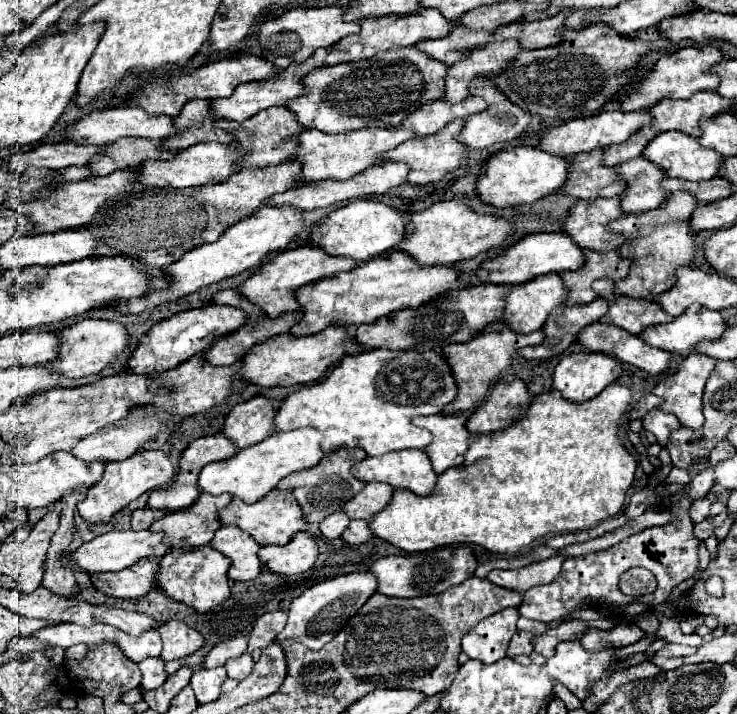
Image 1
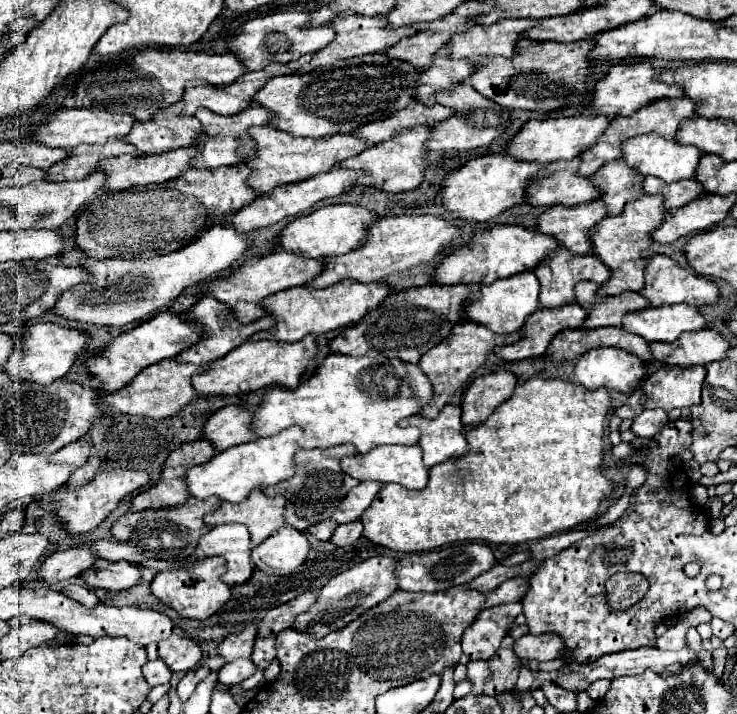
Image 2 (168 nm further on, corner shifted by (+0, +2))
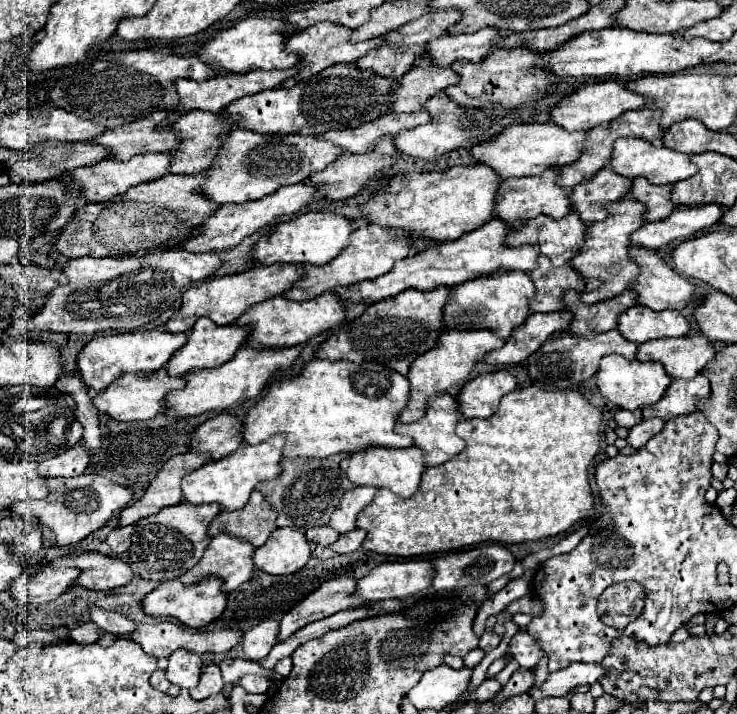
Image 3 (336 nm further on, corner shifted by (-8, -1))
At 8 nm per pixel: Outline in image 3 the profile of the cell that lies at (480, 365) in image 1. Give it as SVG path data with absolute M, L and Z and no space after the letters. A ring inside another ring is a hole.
M444 331L444 333L440 333L436 347L430 349L428 353L424 353L422 357L416 357L416 361L412 361L412 365L410 365L410 371L408 371L410 397L408 397L406 407L398 413L398 421L410 423L410 421L418 421L420 417L424 417L428 397L432 397L440 391L448 391L456 397L456 393L470 379L472 367L484 357L484 353L500 349L502 345L504 345L504 341L488 331Z

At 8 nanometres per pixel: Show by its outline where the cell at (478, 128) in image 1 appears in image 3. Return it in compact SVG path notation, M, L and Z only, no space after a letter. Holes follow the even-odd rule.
M444 91L430 97L422 105L422 109L430 113L430 121L426 125L420 125L420 127L408 129L408 131L400 131L392 137L392 143L398 149L398 153L410 155L410 157L434 159L434 157L448 153L456 147L468 145L472 139L476 141L486 135L486 111L484 109L464 109L464 107L456 105L454 101L450 101Z

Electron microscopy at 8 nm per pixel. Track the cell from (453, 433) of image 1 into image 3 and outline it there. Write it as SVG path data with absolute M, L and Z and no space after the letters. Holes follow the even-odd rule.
M438 393L436 397L428 399L428 407L426 407L426 415L420 421L414 423L396 423L396 433L408 435L414 439L414 445L418 449L424 451L424 461L428 467L434 465L442 465L448 459L452 459L456 453L460 453L464 449L464 441L454 433L456 423L462 419L460 411L458 411L458 403L450 393Z

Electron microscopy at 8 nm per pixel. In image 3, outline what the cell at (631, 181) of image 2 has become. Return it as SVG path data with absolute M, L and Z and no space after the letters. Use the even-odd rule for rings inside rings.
M608 167L600 169L596 175L578 183L570 193L570 209L574 209L586 225L594 221L604 221L608 215L604 205L622 201L630 193L630 179L612 173Z

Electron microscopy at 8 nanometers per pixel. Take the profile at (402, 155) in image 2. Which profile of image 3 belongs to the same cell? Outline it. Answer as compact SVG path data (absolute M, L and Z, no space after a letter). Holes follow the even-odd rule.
M380 137L376 143L374 143L374 149L370 153L362 153L362 155L350 155L350 153L344 153L340 155L332 165L328 165L326 169L322 171L316 171L312 173L312 177L308 177L308 183L314 185L314 187L320 187L322 189L322 195L326 199L332 199L332 201L338 201L338 199L346 199L346 197L352 197L356 195L364 185L366 185L366 179L372 179L374 175L390 169L396 161L398 153L396 153L396 147L392 145L392 137Z

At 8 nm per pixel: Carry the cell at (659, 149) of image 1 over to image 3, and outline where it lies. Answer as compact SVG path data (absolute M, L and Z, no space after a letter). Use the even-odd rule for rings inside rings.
M620 137L618 141L614 141L610 169L622 177L628 177L628 179L642 175L654 185L672 185L672 183L688 179L696 173L696 165L692 165L688 161L688 155L678 153L674 149L668 149L664 145L652 145L650 141L636 139L636 137Z

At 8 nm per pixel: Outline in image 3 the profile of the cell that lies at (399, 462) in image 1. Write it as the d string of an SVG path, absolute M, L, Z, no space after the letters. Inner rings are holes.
M366 447L362 451L354 451L348 459L344 459L340 463L340 469L344 473L348 473L348 479L354 485L370 485L376 489L386 487L400 497L410 497L412 493L416 493L426 465L424 465L424 453L420 453L420 449L416 449L416 447L406 447L406 449Z

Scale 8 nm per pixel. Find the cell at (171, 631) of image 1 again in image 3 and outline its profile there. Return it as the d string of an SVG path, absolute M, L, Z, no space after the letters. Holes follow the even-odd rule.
M184 649L172 653L168 657L168 669L166 679L172 685L178 685L182 689L194 689L200 681L202 673L202 657L196 653L186 653Z

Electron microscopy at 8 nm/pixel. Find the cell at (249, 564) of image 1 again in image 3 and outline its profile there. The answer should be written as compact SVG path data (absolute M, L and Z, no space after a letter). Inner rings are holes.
M216 535L206 547L202 559L180 581L184 585L196 585L206 577L224 581L224 591L230 593L252 577L254 547L232 535Z

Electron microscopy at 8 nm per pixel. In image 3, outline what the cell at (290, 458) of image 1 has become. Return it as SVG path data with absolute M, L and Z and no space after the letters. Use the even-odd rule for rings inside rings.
M276 435L276 437L270 437L270 439L262 441L262 443L258 443L258 445L238 447L232 455L228 455L228 457L224 457L220 461L208 461L206 465L202 465L200 469L188 473L182 479L184 501L192 503L192 505L218 503L226 511L242 509L248 503L250 493L256 487L256 483L274 479L282 471L282 467L280 467L282 447L284 447L284 437Z

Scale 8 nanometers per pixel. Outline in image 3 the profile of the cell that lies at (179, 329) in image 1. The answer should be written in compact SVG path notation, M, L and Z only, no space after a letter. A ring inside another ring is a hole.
M134 331L124 335L106 335L94 337L78 353L78 371L82 381L92 387L96 393L102 393L112 381L124 373L154 373L162 369L168 359L186 343L186 333L164 333L164 331Z

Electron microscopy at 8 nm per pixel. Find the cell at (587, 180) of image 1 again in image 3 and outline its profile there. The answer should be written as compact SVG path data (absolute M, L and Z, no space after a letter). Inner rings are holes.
M546 169L542 175L536 177L520 177L520 179L506 179L498 185L496 191L496 205L492 215L502 219L508 225L514 225L516 221L528 221L538 215L548 215L552 219L566 217L570 213L570 201L562 187L556 185L556 171Z

